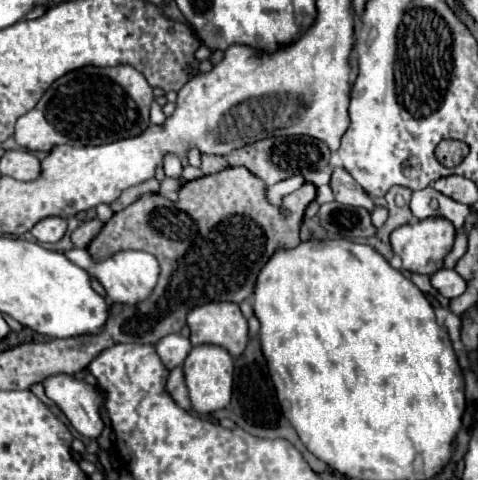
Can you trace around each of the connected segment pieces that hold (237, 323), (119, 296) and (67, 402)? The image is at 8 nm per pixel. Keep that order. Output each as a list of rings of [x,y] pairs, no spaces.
[[[210,302],[188,314],[192,346],[216,344],[226,348],[234,358],[248,344],[248,322],[234,302]]]
[[[72,248],[64,254],[66,254],[68,260],[72,260],[80,268],[84,268],[92,278],[96,278],[104,286],[110,302],[120,302],[120,304],[138,304],[138,302],[142,302],[142,298],[148,298],[150,292],[154,290],[158,274],[160,274],[158,260],[148,252],[126,250],[126,252],[116,252],[114,256],[110,256],[106,260],[94,260],[86,248]]]
[[[58,374],[46,378],[44,388],[46,396],[58,404],[58,408],[82,436],[98,438],[102,434],[104,422],[98,412],[104,396],[96,386],[66,374]]]

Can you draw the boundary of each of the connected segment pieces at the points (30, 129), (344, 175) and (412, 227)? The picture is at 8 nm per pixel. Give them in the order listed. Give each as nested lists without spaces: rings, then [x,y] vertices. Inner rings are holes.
[[[130,64],[114,68],[84,66],[58,78],[40,102],[16,122],[14,138],[26,150],[50,152],[54,146],[98,146],[120,138],[138,136],[150,124],[148,112],[154,100],[146,78]]]
[[[334,168],[330,186],[332,186],[332,192],[334,192],[334,200],[336,202],[346,204],[346,206],[366,208],[368,212],[374,210],[372,198],[354,182],[354,178],[344,168]],[[334,178],[338,178],[338,182],[334,182]]]
[[[426,218],[416,224],[404,224],[396,228],[390,234],[390,244],[392,244],[392,252],[400,256],[404,270],[414,274],[434,274],[442,268],[444,256],[452,248],[454,236],[456,236],[454,226],[452,222],[446,222],[446,218]]]

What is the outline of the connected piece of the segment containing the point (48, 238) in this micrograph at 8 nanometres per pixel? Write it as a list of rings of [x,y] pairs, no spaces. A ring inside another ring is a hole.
[[[44,218],[42,222],[38,222],[32,230],[32,236],[40,242],[60,242],[64,232],[66,232],[66,220],[64,218]]]

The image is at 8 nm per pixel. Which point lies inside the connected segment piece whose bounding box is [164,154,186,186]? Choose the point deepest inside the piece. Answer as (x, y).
(172, 165)

